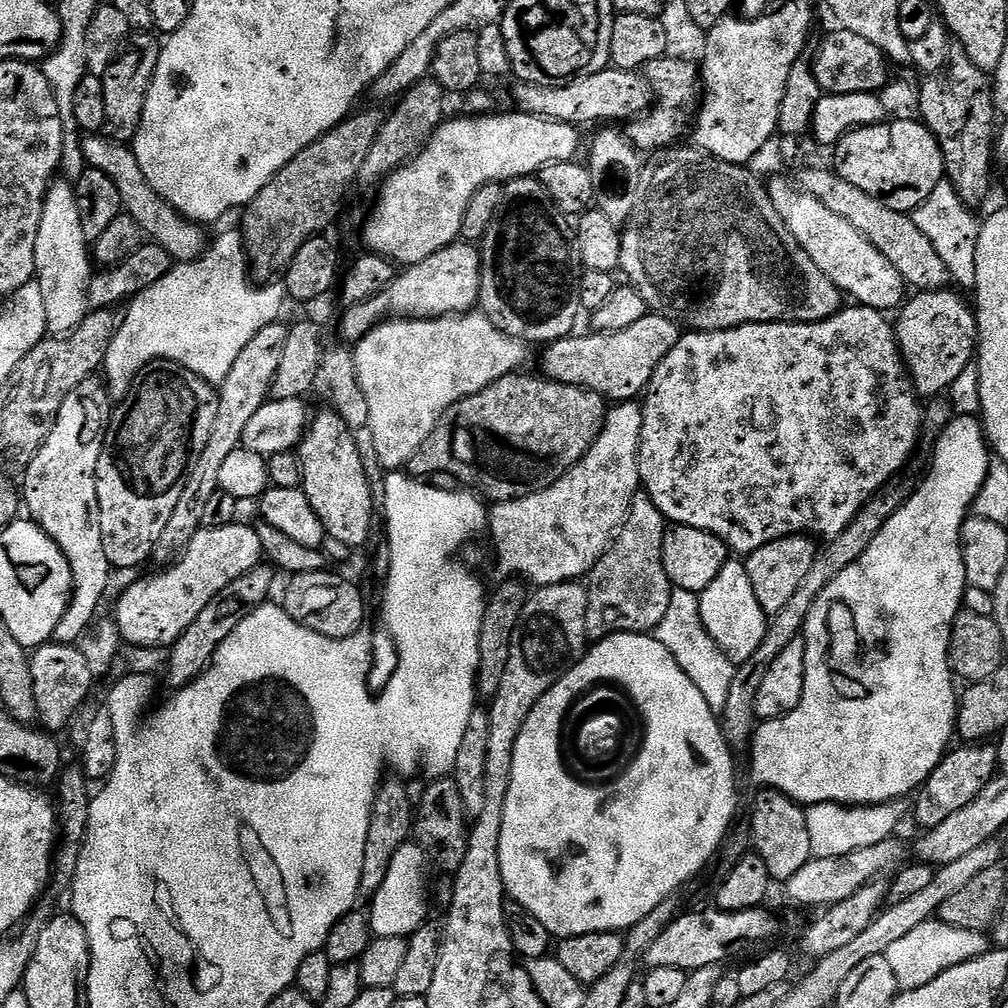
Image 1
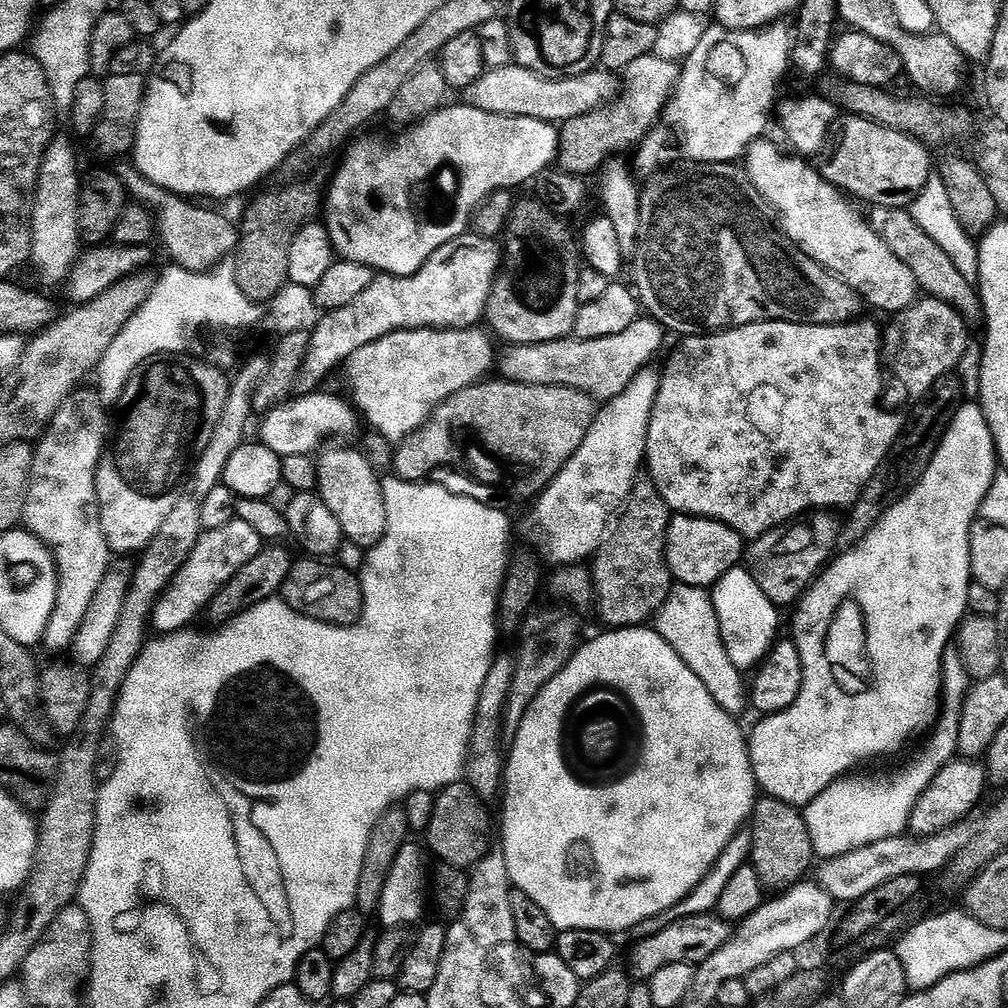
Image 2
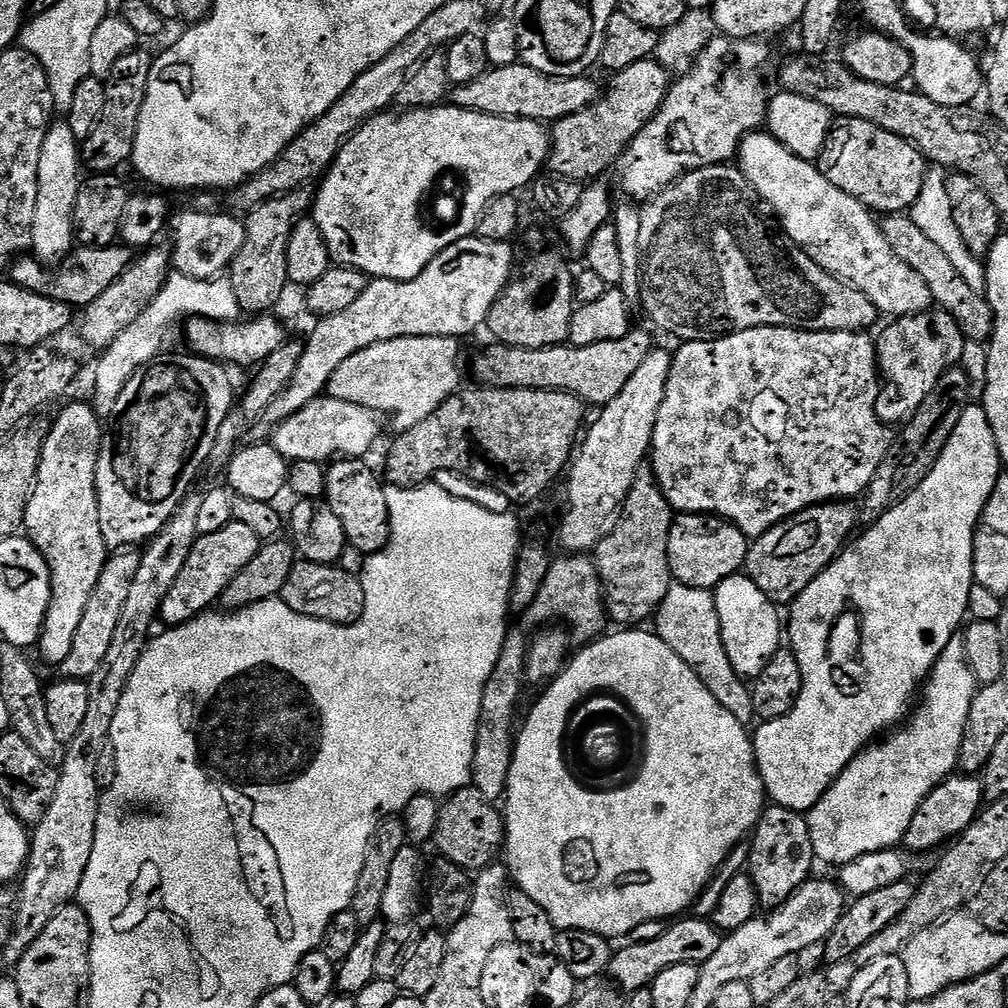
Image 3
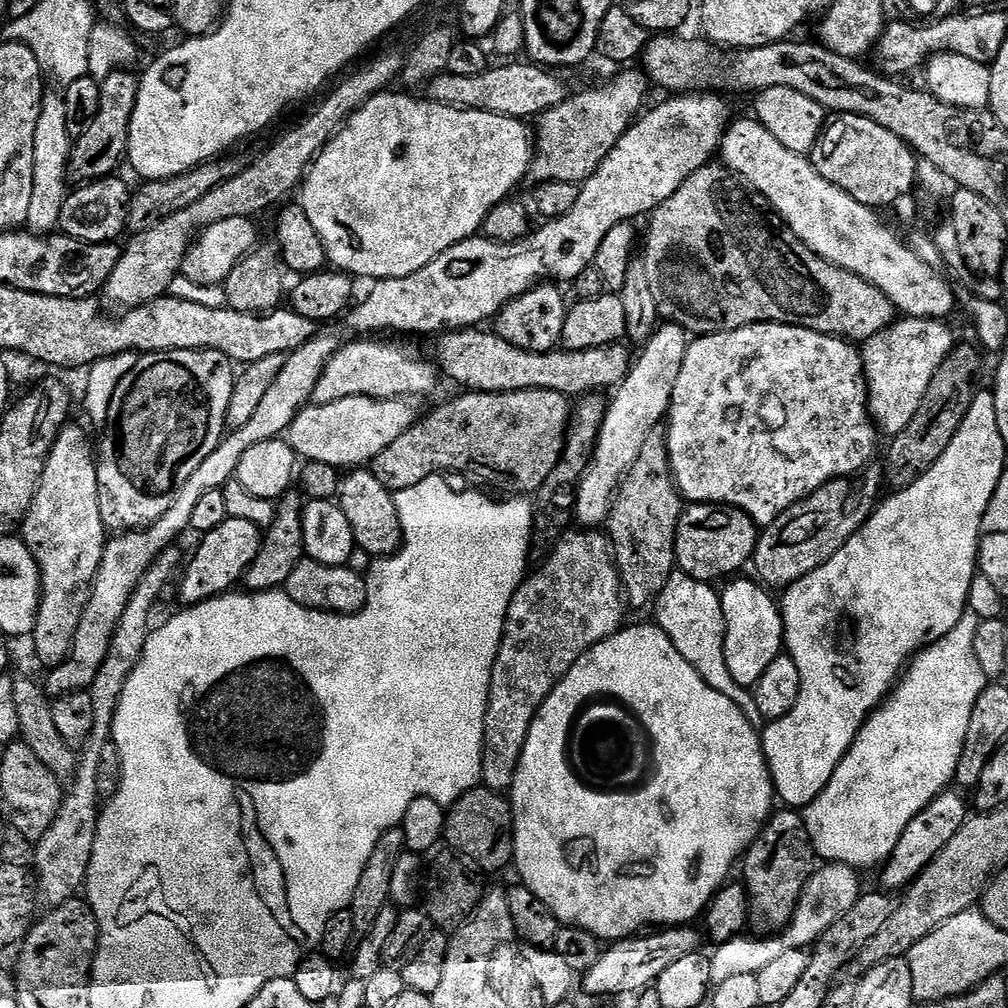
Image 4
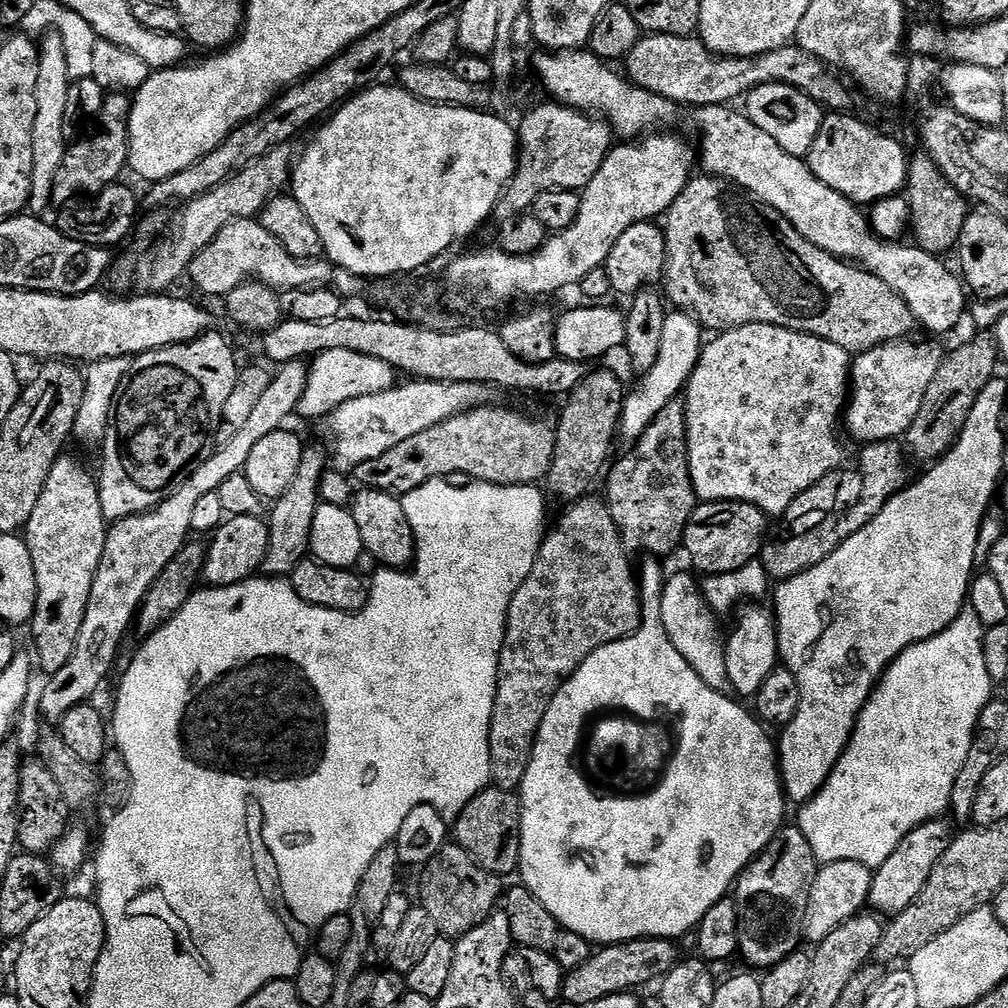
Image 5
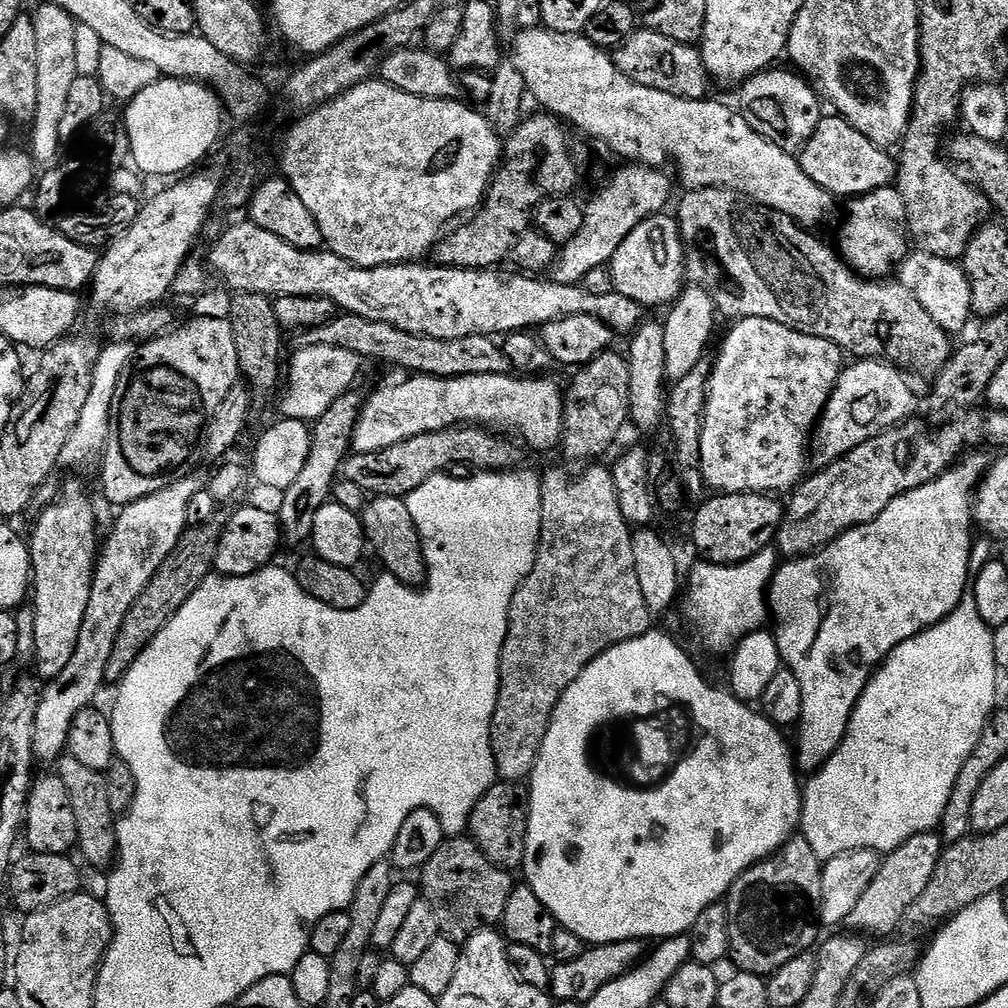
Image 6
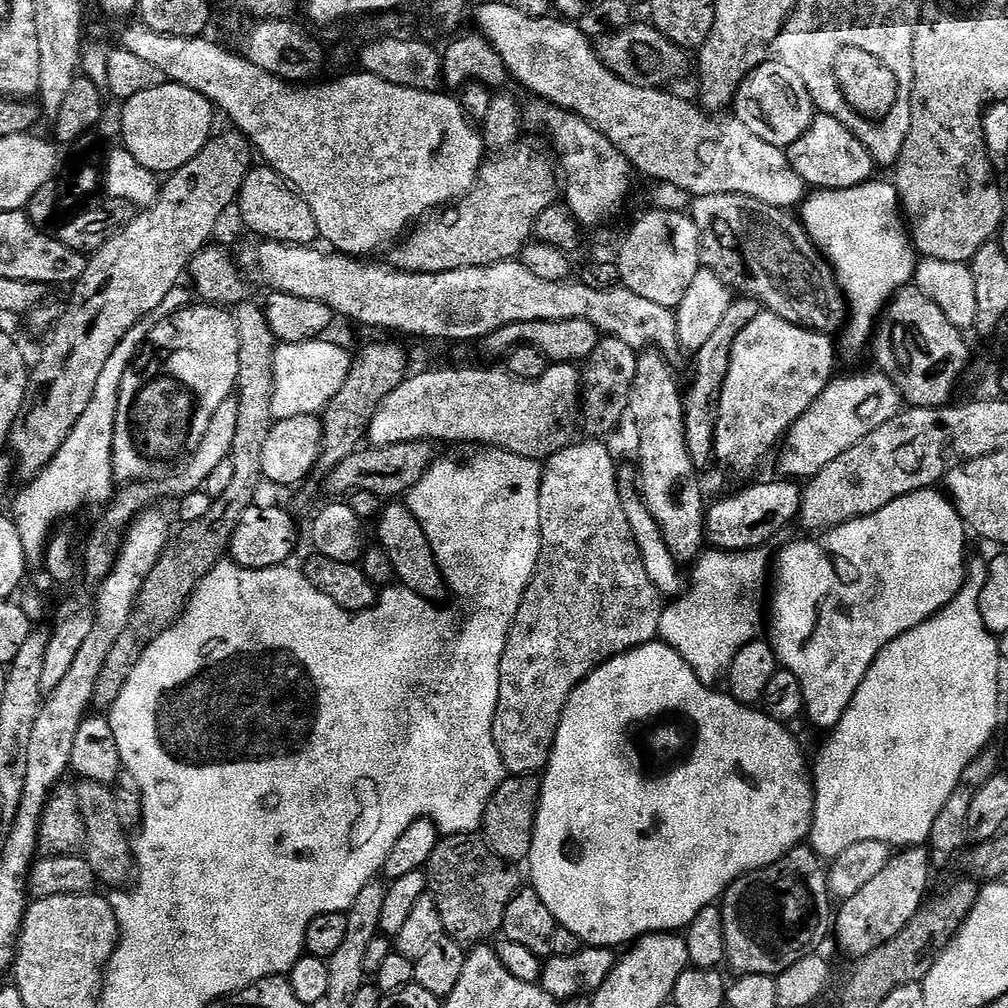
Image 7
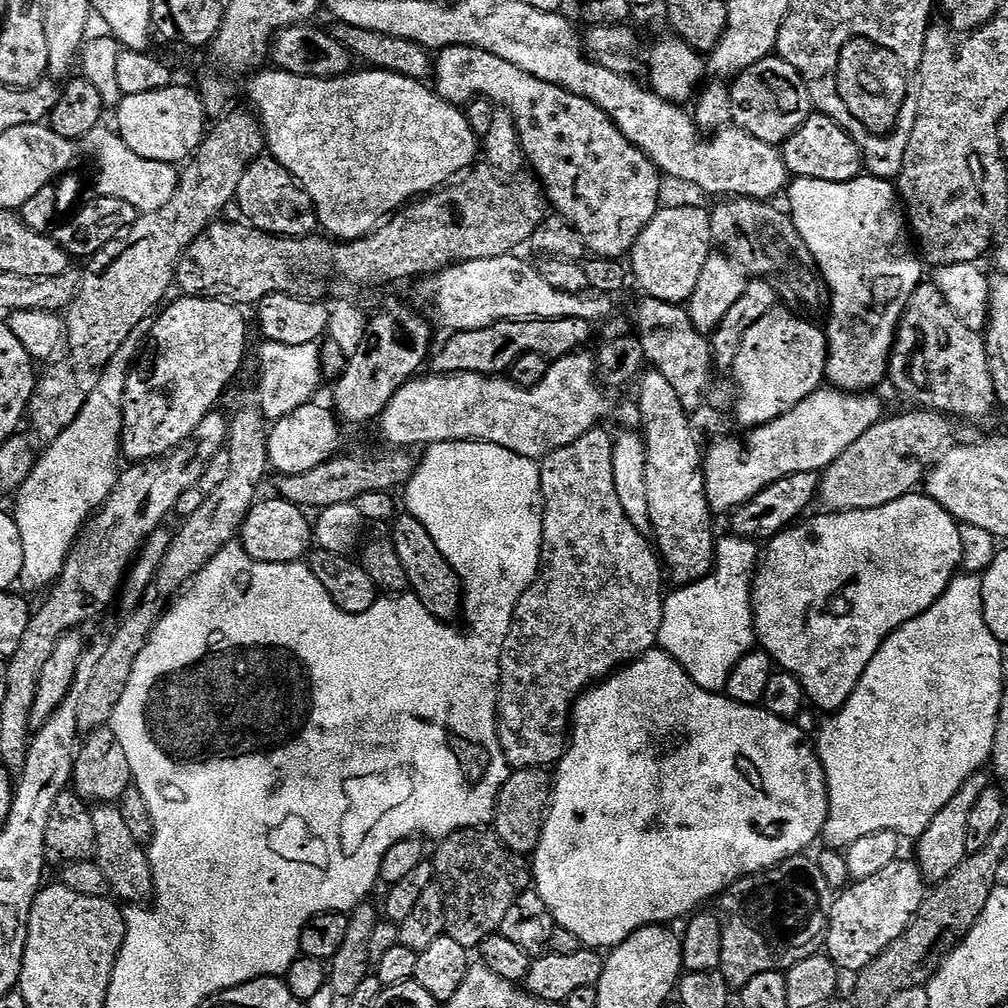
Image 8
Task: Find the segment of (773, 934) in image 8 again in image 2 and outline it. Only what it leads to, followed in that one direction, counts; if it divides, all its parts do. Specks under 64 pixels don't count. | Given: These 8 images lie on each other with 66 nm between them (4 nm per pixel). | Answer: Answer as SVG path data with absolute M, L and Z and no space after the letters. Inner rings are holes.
M773 796L757 799L756 809L750 817L752 828L751 867L756 869L758 878L765 889L787 890L801 883L804 876L813 871L814 853L810 842L810 830L804 821L804 813L797 805L776 800Z

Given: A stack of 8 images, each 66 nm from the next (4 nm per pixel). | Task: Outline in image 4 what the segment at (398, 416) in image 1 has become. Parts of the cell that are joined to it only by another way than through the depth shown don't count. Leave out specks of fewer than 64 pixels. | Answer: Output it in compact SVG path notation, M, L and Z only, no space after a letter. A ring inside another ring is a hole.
M360 338L357 344L345 343L340 351L334 353L330 362L318 378L312 400L318 404L328 404L332 400L341 400L351 396L369 396L375 400L399 400L417 398L432 392L436 388L438 372L431 363L411 356L404 348L395 348L392 344L374 344L373 339Z

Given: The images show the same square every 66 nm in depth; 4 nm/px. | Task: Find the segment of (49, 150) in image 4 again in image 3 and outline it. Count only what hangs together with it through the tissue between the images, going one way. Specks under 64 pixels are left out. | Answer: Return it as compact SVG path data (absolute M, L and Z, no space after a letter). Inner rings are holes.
M67 119L49 123L42 142L42 152L38 158L38 194L34 202L34 222L32 223L32 247L37 260L59 262L73 251L74 206L82 183L82 161L74 130L70 130Z

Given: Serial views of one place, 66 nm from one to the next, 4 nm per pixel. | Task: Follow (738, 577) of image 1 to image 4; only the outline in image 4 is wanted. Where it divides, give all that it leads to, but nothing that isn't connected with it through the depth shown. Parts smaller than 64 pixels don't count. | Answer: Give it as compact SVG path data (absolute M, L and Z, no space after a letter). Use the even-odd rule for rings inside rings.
M740 579L725 583L720 592L722 614L726 618L726 667L738 686L751 690L755 688L758 678L766 674L770 662L782 654L784 619L780 617L777 601L772 601L767 596L769 593L755 579Z

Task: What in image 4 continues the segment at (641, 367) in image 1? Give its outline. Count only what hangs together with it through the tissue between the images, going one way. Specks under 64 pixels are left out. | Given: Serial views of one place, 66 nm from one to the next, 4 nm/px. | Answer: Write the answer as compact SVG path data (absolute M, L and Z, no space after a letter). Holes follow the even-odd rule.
M479 327L449 330L437 335L436 360L434 364L441 373L444 372L456 384L461 384L461 389L469 392L521 392L522 390L554 390L558 394L569 398L579 398L589 394L600 394L607 390L615 389L628 377L628 370L634 363L633 353L624 349L623 343L611 344L609 348L595 348L594 350L578 350L569 352L557 350L554 352L531 352L522 350L518 346L510 346L510 342L496 335L495 331L480 332Z

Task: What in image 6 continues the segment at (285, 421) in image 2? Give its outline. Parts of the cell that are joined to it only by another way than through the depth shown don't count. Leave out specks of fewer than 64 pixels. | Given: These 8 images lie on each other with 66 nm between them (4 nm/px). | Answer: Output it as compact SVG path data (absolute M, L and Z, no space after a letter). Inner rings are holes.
M412 374L404 379L408 380L393 388L380 388L363 401L352 435L352 452L381 452L386 446L406 442L406 438L457 426L483 426L507 434L521 445L529 444L536 452L548 452L561 443L565 393L554 381L544 380L548 378L521 378L516 374L442 378Z

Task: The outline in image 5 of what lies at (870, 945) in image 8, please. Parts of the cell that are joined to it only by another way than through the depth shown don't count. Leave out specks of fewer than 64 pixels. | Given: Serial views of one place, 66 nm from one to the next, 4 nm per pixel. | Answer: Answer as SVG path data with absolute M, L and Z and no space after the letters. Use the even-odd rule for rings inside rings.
M937 818L910 830L910 834L898 842L898 850L894 850L894 854L890 854L890 858L886 858L886 862L873 871L868 904L877 913L888 918L897 916L906 910L906 906L910 906L910 902L914 902L914 898L918 898L918 894L922 894L922 886L926 886L926 878L930 878L938 858L942 858L952 844L954 832L948 829L947 823L947 819Z

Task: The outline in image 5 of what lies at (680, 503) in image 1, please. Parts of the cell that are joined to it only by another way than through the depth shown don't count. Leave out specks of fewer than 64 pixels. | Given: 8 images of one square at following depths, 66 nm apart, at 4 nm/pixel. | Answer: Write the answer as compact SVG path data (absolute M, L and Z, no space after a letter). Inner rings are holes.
M747 324L741 328L730 328L727 332L721 332L715 338L703 345L700 350L700 360L696 363L696 369L692 371L688 379L686 395L683 397L684 413L686 414L686 442L688 443L688 469L692 485L697 497L701 501L733 500L734 502L746 502L758 506L764 515L769 518L779 518L784 511L792 505L794 498L814 482L821 480L826 474L835 472L845 463L844 448L836 437L836 427L841 427L842 413L846 408L846 401L850 396L850 373L853 357L842 346L834 346L834 342L826 342L817 336L811 336L805 332L795 332L789 328L779 328L776 324Z

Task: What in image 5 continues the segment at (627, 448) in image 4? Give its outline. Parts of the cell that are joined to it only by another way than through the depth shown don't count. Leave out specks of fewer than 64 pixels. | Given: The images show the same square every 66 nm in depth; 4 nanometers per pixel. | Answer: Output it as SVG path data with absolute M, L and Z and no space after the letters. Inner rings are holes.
M672 310L667 313L663 327L662 342L659 343L658 358L654 366L648 372L639 377L640 388L627 393L624 397L624 409L620 418L619 435L625 436L628 442L639 440L640 435L662 414L662 410L671 400L677 399L687 389L688 379L692 371L696 369L696 363L700 360L702 347L702 325L695 316L684 310Z

